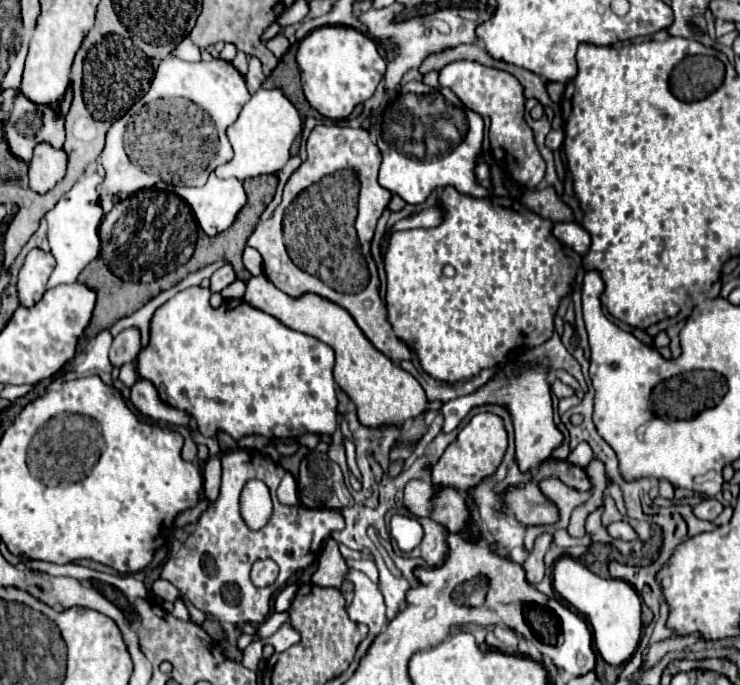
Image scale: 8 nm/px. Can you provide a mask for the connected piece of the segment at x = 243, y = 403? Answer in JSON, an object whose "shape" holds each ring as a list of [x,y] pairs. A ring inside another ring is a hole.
{"shape":[[[200,285],[176,293],[156,309],[150,321],[150,341],[136,357],[138,377],[156,385],[160,401],[194,417],[202,435],[218,435],[224,431],[234,441],[246,435],[296,439],[304,433],[334,433],[338,426],[338,399],[332,367],[334,351],[326,343],[288,329],[282,321],[276,321],[276,317],[246,301],[228,299],[214,309],[210,305],[210,289]],[[214,399],[222,399],[224,405],[216,405]]]}

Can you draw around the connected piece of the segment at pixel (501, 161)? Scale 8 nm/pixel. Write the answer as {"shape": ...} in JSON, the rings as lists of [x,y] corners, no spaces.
{"shape":[[[456,61],[442,67],[438,77],[442,87],[448,87],[458,95],[458,99],[472,111],[480,115],[488,115],[492,119],[490,127],[490,147],[494,161],[516,181],[524,183],[522,187],[534,189],[546,171],[546,163],[540,157],[532,129],[524,121],[524,93],[518,79],[510,73],[480,65],[476,61]]]}

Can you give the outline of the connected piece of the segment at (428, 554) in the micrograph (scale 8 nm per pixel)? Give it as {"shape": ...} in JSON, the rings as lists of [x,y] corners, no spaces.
{"shape":[[[420,517],[418,521],[422,523],[422,529],[424,529],[422,559],[428,565],[440,565],[446,557],[446,527],[424,517]]]}

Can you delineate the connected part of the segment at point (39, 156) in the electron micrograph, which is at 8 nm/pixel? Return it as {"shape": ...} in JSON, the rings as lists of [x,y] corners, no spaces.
{"shape":[[[48,143],[36,145],[28,169],[30,189],[36,193],[50,191],[64,177],[66,163],[68,163],[68,155],[64,153],[64,149],[52,149],[52,145]]]}

